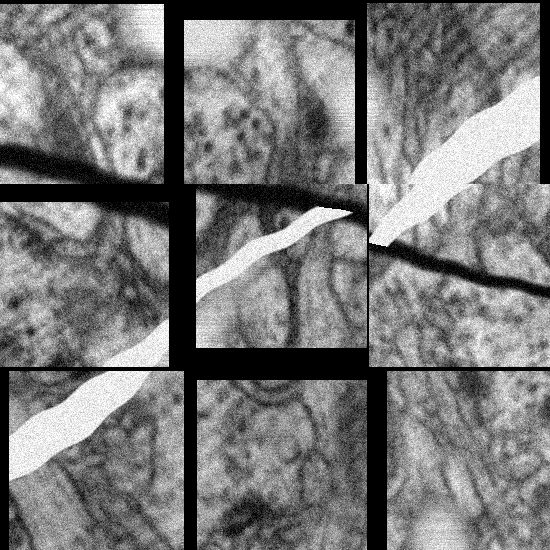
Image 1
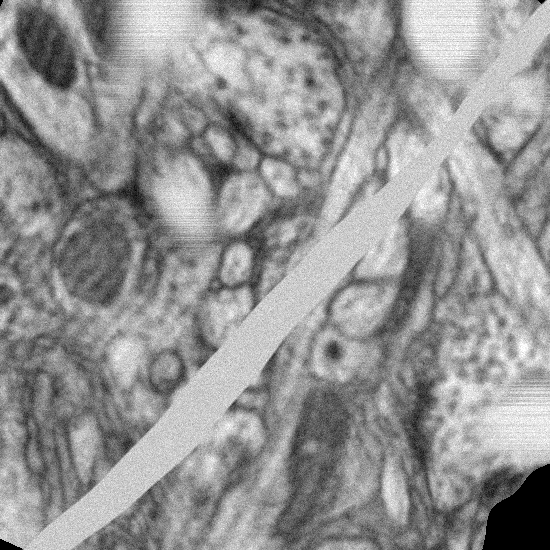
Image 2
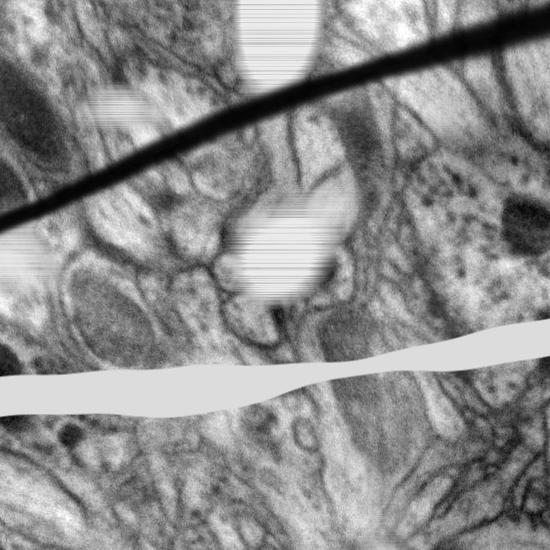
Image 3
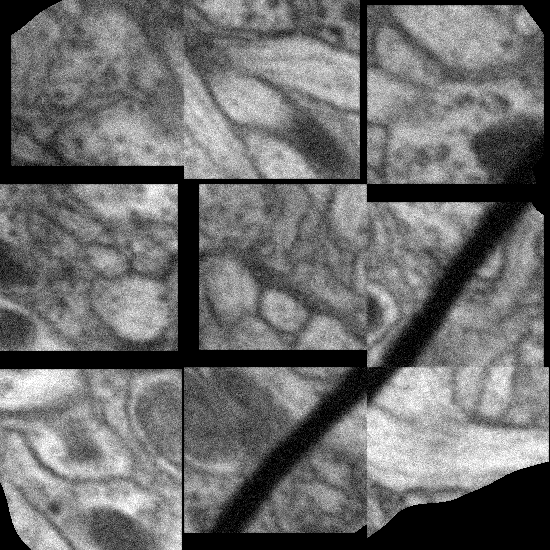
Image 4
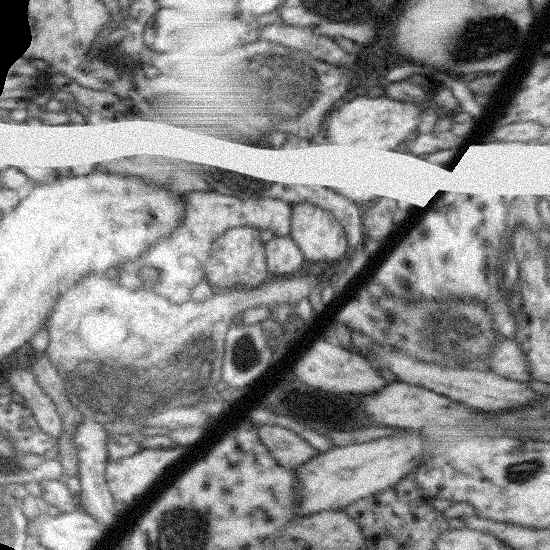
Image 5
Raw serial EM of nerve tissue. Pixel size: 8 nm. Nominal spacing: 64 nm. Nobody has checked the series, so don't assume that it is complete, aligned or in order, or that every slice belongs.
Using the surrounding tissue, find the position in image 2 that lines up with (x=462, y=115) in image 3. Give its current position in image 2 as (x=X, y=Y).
(x=525, y=269)

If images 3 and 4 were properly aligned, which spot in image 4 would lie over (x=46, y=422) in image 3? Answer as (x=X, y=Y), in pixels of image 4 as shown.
(x=162, y=535)

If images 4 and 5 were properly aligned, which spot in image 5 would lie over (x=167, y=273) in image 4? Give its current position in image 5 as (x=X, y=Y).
(x=360, y=217)

